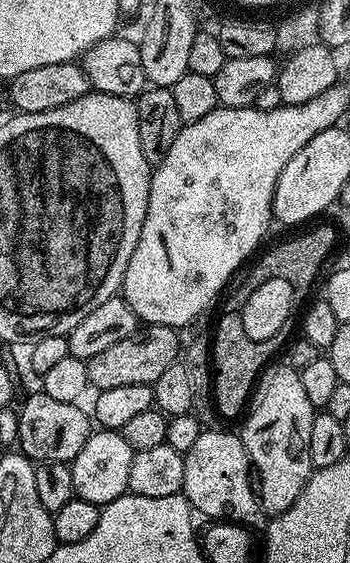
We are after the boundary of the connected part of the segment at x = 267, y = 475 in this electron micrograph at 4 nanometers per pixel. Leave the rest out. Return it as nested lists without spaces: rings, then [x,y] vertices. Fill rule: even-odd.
[[[286,361],[268,365],[259,375],[253,391],[253,401],[242,419],[243,430],[241,437],[243,446],[247,450],[247,457],[251,459],[254,473],[257,475],[257,493],[259,505],[263,507],[264,514],[288,513],[297,500],[307,489],[308,482],[312,481],[313,465],[310,458],[310,433],[317,407],[309,402],[305,393],[300,371],[294,370]]]

